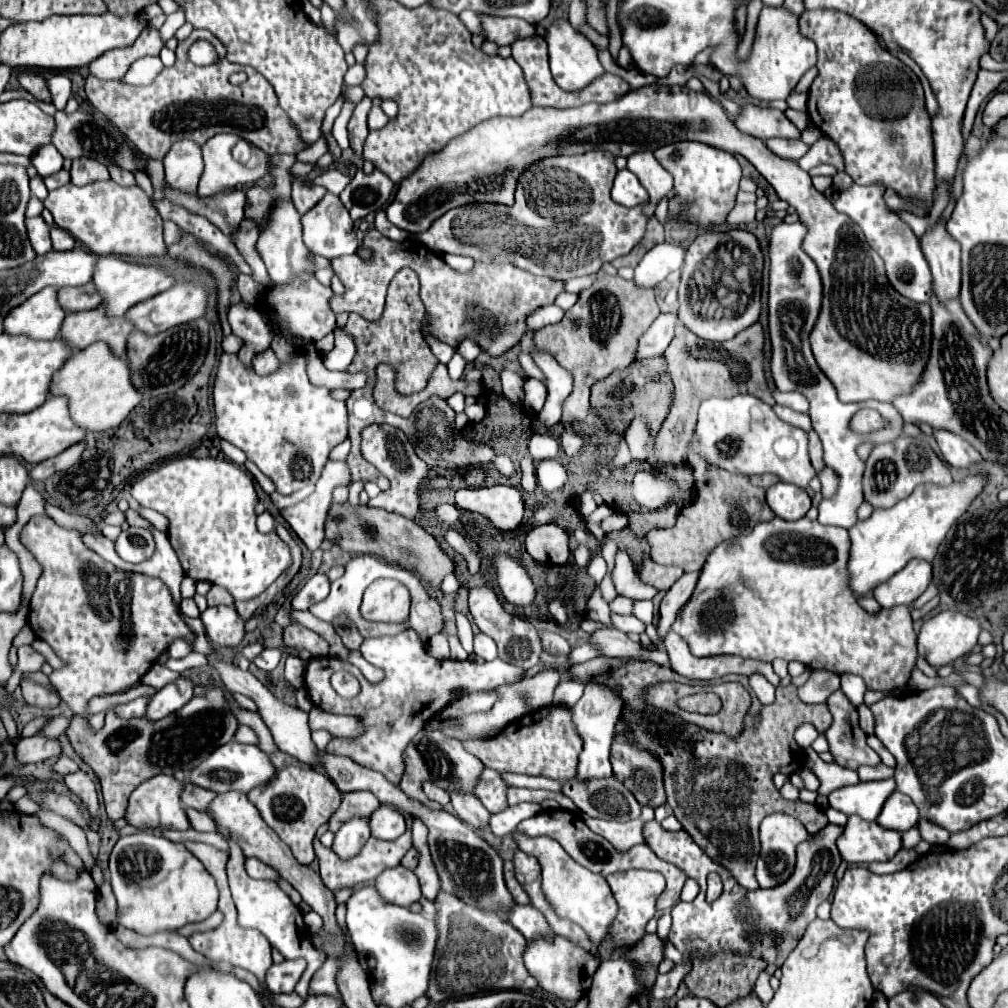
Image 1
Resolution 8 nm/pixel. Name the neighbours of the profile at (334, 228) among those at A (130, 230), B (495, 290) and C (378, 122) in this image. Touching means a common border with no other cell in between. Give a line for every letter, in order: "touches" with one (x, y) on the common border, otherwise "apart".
A: apart
B: touches (344, 254)
C: apart

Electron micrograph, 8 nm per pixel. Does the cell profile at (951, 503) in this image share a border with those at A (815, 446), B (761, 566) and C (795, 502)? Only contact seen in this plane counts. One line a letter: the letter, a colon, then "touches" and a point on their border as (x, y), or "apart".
A: apart
B: touches (846, 566)
C: apart

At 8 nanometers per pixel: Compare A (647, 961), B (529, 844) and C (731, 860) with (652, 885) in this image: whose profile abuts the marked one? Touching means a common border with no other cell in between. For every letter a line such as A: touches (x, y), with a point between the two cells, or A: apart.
A: touches (638, 940)
B: touches (614, 916)
C: apart

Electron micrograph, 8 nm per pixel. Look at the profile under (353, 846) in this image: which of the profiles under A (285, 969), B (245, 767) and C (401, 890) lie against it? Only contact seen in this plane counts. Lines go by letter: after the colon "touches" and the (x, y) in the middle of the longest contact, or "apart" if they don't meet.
A: apart
B: apart
C: apart

